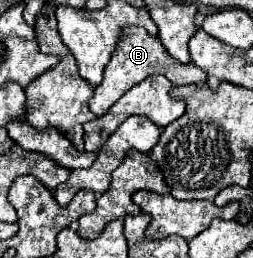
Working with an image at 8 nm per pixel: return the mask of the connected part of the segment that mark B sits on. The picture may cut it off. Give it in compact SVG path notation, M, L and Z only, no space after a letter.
M124 28L124 36L122 42L118 44L116 52L112 54L110 64L104 70L104 80L100 86L94 88L94 98L90 100L90 110L94 110L94 114L104 116L114 102L124 96L132 86L140 84L144 78L148 78L150 74L164 74L174 86L188 86L188 84L204 84L208 80L206 72L200 70L194 64L178 64L176 58L172 58L166 48L162 46L162 42L156 36L150 36L144 28Z

